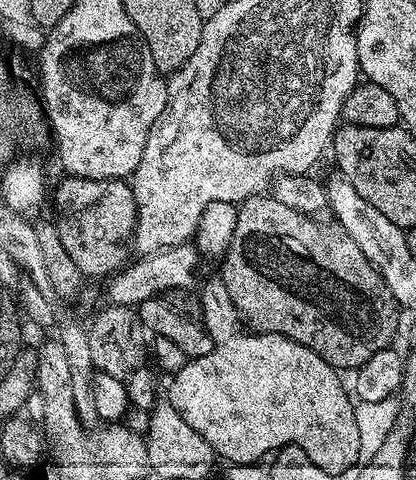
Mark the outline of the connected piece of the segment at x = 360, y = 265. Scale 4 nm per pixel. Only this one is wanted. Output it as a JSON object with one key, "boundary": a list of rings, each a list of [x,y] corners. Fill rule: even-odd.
{"boundary":[[[271,195],[249,197],[238,205],[236,231],[276,231],[276,261],[268,257],[264,259],[264,255],[260,259],[260,255],[256,255],[256,241],[246,241],[246,249],[250,249],[250,257],[254,257],[250,265],[258,265],[258,269],[278,269],[278,273],[242,273],[242,241],[234,237],[221,258],[220,276],[224,287],[228,287],[228,299],[232,299],[239,318],[253,332],[287,337],[308,347],[308,351],[316,351],[316,355],[333,369],[357,371],[372,359],[372,355],[376,355],[376,351],[384,351],[395,344],[400,306],[378,269],[350,234],[337,223],[321,225],[318,221],[284,206]]]}

